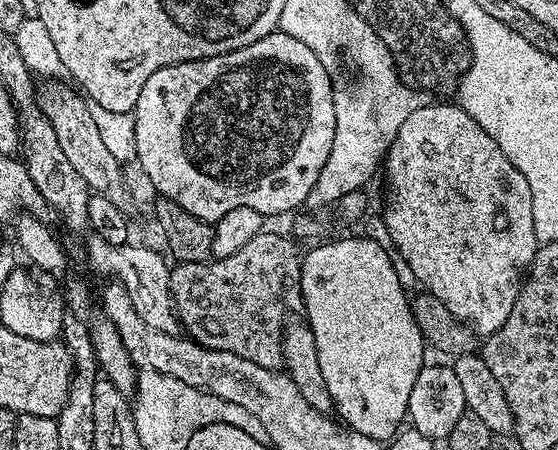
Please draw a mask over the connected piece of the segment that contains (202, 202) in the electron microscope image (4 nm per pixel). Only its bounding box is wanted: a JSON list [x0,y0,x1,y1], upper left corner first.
[132,31,336,224]

